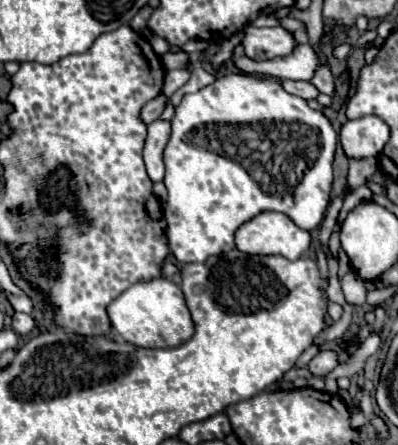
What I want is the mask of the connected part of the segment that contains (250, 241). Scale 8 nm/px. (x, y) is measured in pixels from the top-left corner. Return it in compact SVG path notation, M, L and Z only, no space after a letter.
M261 212L253 220L245 222L237 234L235 234L237 250L245 254L259 254L259 256L283 256L287 260L299 260L307 254L311 246L311 234L307 230L301 230L293 224L293 220L279 212Z

